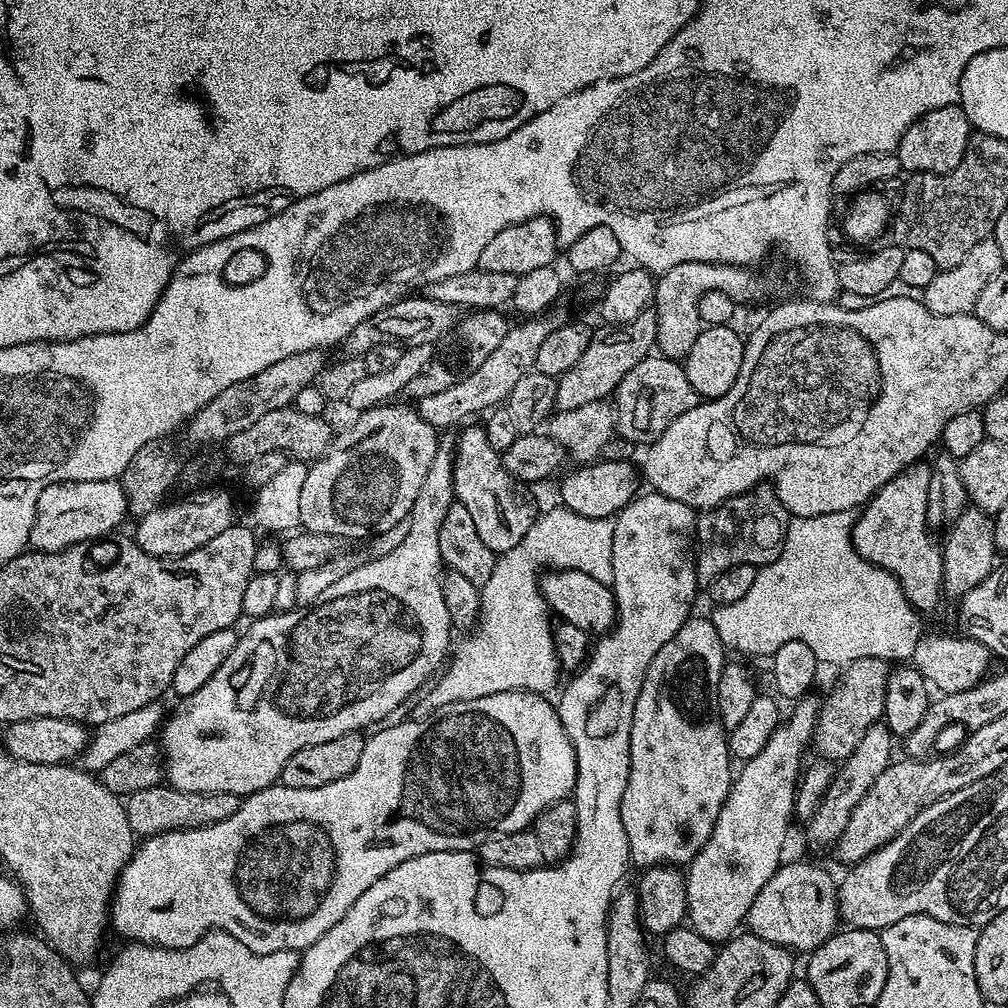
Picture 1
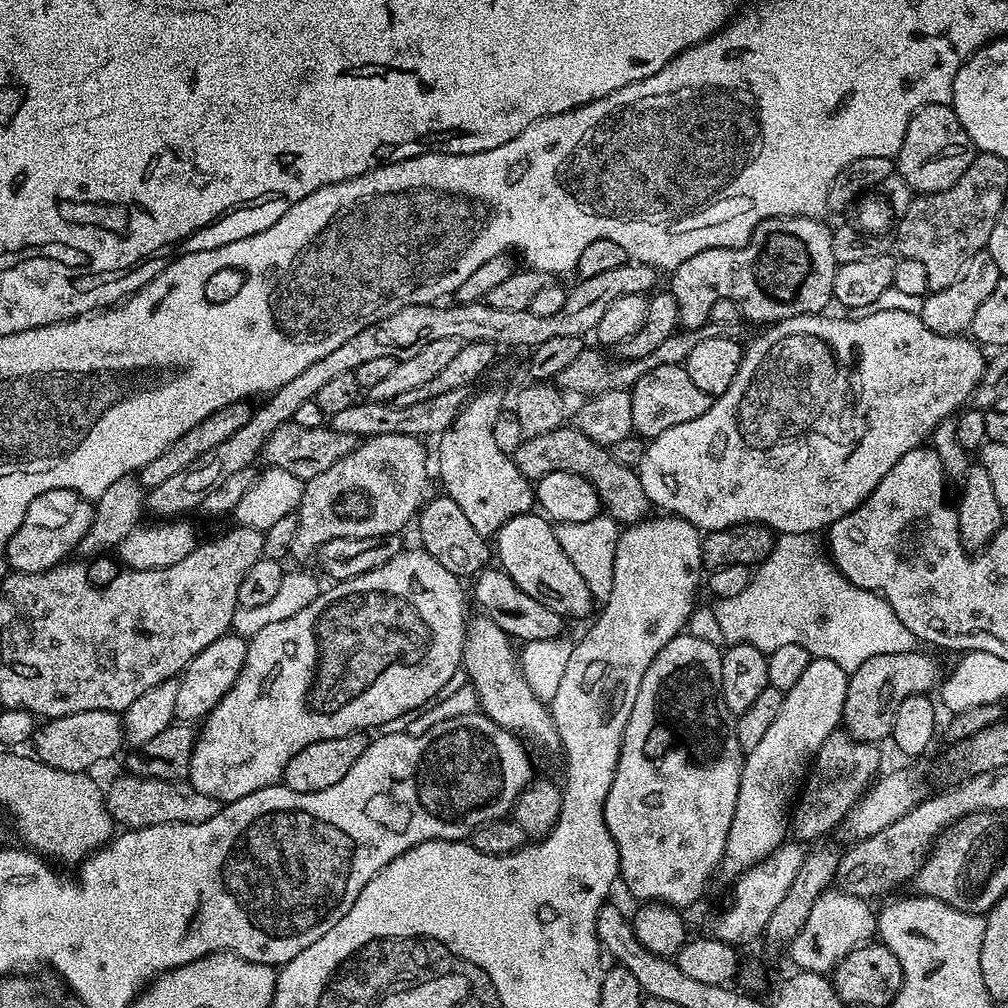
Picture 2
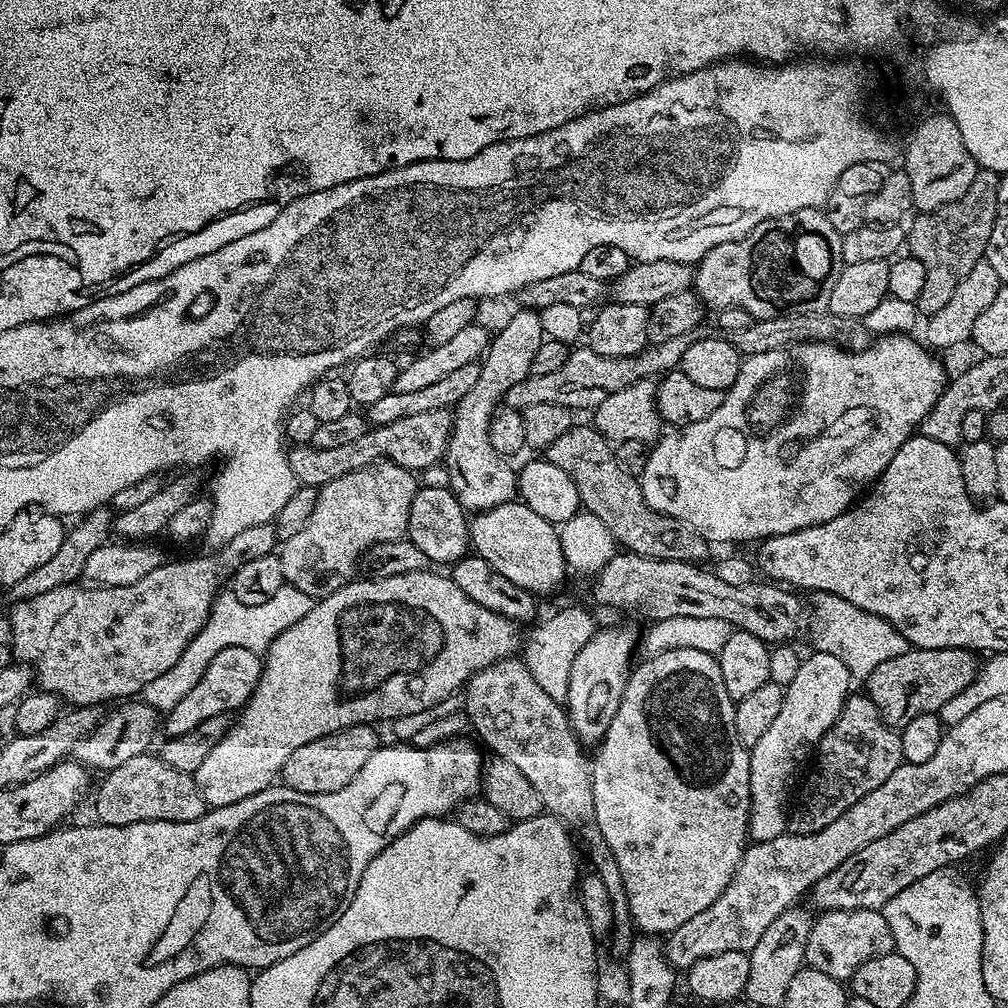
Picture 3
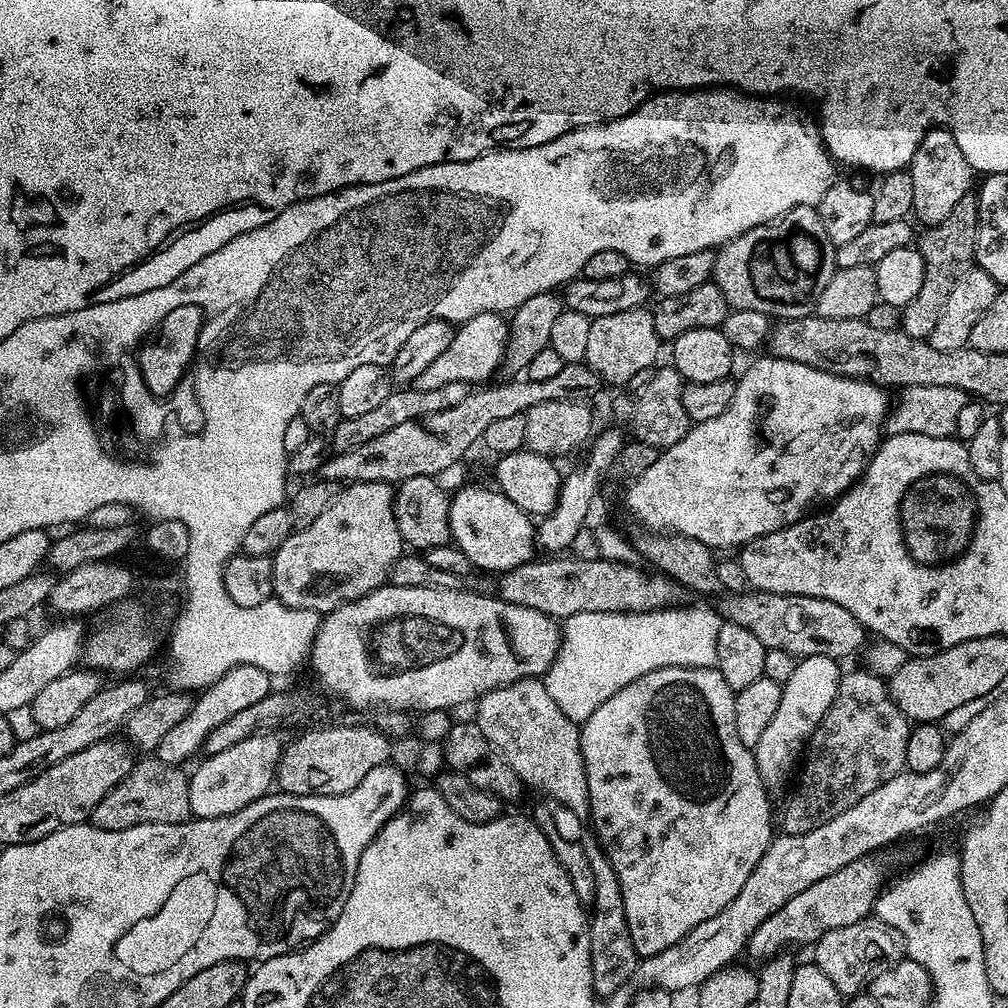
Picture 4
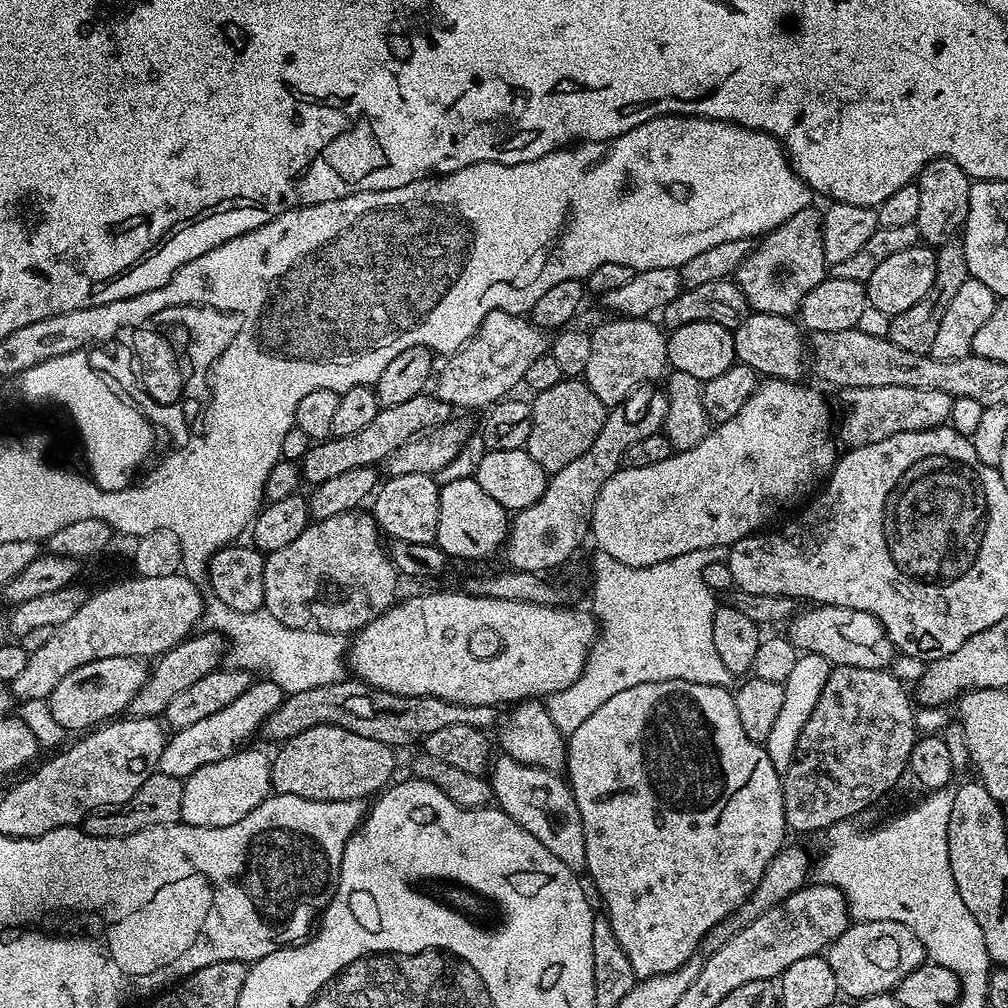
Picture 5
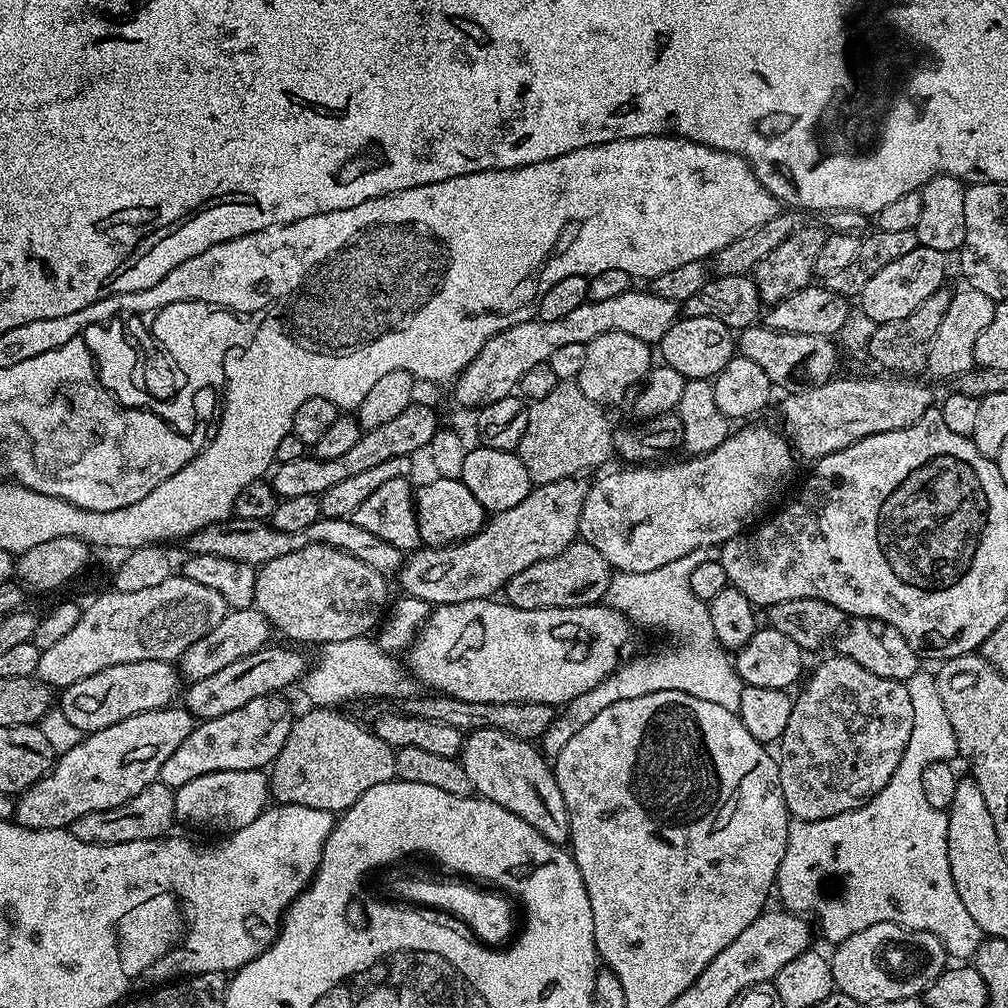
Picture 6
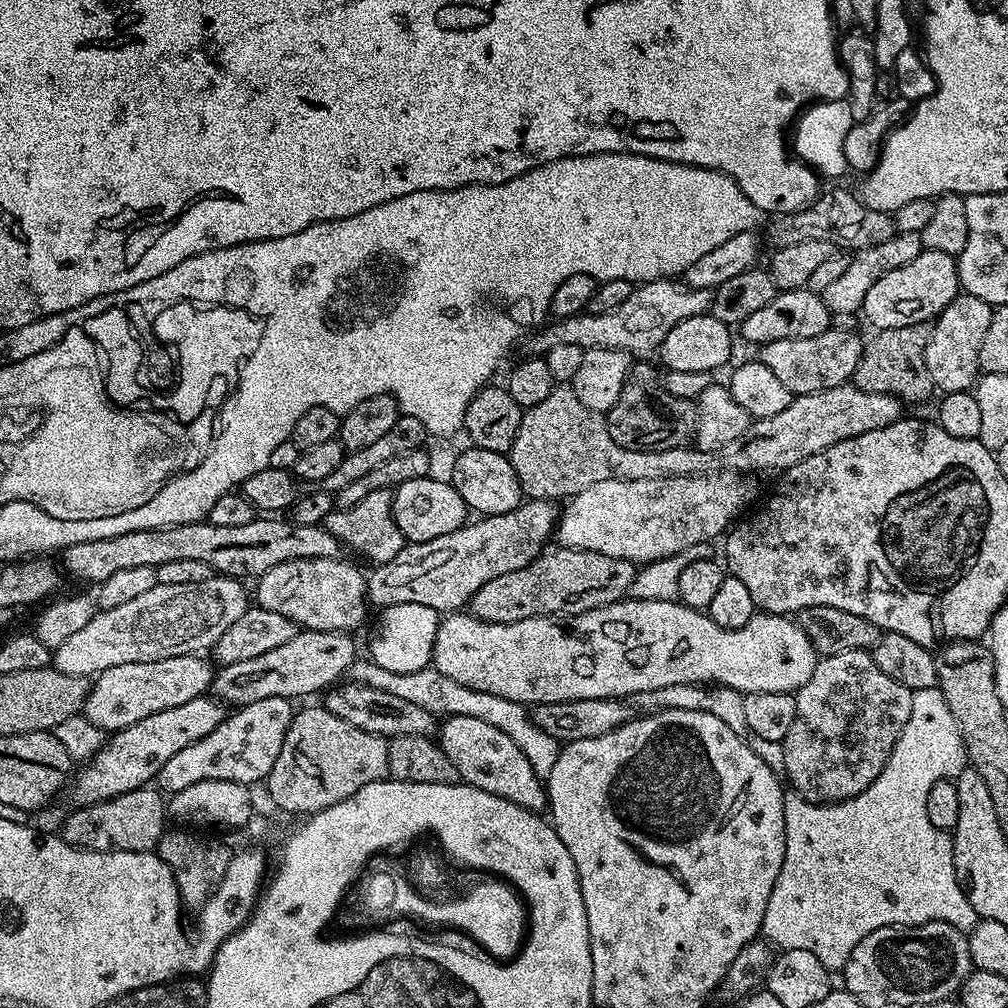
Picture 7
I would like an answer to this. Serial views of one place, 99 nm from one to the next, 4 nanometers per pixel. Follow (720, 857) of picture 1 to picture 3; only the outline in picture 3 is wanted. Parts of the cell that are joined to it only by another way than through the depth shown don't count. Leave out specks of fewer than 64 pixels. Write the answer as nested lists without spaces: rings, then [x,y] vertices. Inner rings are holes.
[[[813,651],[812,656],[805,655],[798,666],[798,675],[794,682],[790,682],[784,689],[784,701],[782,711],[774,723],[767,728],[766,734],[758,743],[750,749],[750,814],[748,815],[748,834],[753,841],[773,840],[785,835],[788,818],[790,815],[790,803],[788,804],[788,791],[792,788],[792,779],[796,776],[796,767],[804,755],[811,753],[820,743],[822,734],[834,726],[842,706],[848,700],[850,689],[854,684],[854,677],[834,658],[834,654]]]

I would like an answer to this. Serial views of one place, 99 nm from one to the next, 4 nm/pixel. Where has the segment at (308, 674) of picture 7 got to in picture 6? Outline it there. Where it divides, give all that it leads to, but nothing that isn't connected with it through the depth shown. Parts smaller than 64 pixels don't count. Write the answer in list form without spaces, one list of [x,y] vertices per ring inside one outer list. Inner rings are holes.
[[[266,646],[262,650],[258,650],[254,654],[246,654],[246,658],[238,658],[238,662],[230,662],[230,666],[225,666],[222,670],[217,670],[214,674],[209,674],[206,678],[198,678],[197,680],[191,681],[187,685],[186,691],[182,696],[183,707],[187,708],[191,716],[195,716],[197,721],[209,720],[210,718],[222,718],[222,714],[231,714],[234,710],[240,709],[242,706],[246,706],[246,702],[254,702],[254,698],[262,698],[263,696],[275,696],[277,694],[283,693],[285,690],[283,688],[288,688],[292,683],[299,681],[301,677],[305,675],[306,663],[304,664],[304,656],[292,646],[284,646],[288,648],[272,648],[273,646]]]

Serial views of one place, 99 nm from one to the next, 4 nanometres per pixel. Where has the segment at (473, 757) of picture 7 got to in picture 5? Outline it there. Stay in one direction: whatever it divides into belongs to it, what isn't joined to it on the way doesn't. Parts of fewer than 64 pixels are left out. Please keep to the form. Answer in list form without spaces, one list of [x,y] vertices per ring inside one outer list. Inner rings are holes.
[[[500,754],[491,761],[490,779],[495,807],[510,814],[522,830],[530,830],[530,834],[534,834],[534,838],[538,838],[538,842],[542,842],[542,846],[546,846],[546,850],[562,862],[562,866],[577,874],[585,871],[586,838],[582,834],[582,818],[578,814],[572,789],[563,775]]]

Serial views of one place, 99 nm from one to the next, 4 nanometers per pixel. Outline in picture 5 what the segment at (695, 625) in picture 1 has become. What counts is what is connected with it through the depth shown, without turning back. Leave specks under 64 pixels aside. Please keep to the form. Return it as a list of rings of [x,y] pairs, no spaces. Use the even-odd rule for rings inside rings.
[[[680,680],[642,682],[641,685],[633,686],[628,690],[619,691],[612,698],[607,699],[590,717],[586,718],[578,730],[574,730],[567,737],[567,765],[566,779],[569,788],[574,794],[574,802],[578,806],[578,814],[582,818],[582,834],[586,838],[586,876],[592,879],[592,884],[596,887],[596,892],[600,895],[600,900],[604,903],[602,908],[603,915],[608,917],[610,929],[614,930],[614,937],[618,938],[618,944],[626,952],[630,960],[634,974],[638,978],[645,976],[661,976],[667,972],[678,970],[686,961],[693,959],[697,955],[698,949],[703,945],[704,936],[714,926],[724,923],[729,916],[734,915],[743,904],[750,898],[750,894],[758,886],[762,874],[766,874],[766,866],[780,853],[781,848],[785,847],[784,832],[789,831],[788,823],[784,817],[784,803],[782,802],[782,776],[776,771],[774,762],[770,762],[768,751],[763,744],[755,744],[750,738],[746,738],[746,730],[742,730],[742,721],[738,719],[738,706],[734,706],[734,695],[727,687],[722,685],[702,685],[699,682],[688,682]]]

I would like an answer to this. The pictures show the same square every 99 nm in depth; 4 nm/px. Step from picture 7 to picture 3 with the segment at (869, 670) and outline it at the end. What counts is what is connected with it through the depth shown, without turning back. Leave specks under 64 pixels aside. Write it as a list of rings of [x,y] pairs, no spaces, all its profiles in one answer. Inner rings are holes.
[[[866,694],[849,695],[834,726],[822,734],[814,749],[816,769],[804,784],[804,804],[791,809],[787,831],[793,836],[826,830],[830,822],[842,818],[858,798],[866,798],[870,790],[878,790],[894,770],[904,763],[900,733],[878,714],[874,702]]]

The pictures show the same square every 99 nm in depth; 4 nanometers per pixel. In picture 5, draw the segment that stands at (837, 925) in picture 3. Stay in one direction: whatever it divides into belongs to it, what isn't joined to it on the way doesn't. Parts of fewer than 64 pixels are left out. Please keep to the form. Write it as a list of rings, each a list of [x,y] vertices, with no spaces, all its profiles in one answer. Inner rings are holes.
[[[861,920],[849,923],[848,929],[834,943],[828,945],[826,958],[830,962],[830,970],[834,970],[834,982],[838,982],[840,992],[843,995],[853,996],[853,1001],[856,1002],[865,1000],[867,996],[877,996],[883,992],[891,993],[906,974],[918,970],[918,966],[926,960],[922,942],[918,942],[914,930],[902,926],[902,922],[889,920]]]

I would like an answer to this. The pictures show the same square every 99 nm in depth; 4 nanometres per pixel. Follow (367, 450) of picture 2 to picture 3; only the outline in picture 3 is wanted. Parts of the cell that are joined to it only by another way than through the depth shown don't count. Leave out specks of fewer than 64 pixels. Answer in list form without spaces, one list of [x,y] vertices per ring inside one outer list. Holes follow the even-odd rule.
[[[382,460],[362,470],[342,474],[342,478],[334,478],[334,482],[323,484],[317,491],[314,510],[306,526],[302,526],[301,532],[294,534],[294,538],[279,545],[278,555],[282,562],[284,582],[315,598],[334,594],[342,586],[352,583],[357,575],[356,563],[360,555],[364,556],[376,543],[394,542],[407,537],[410,502],[414,502],[418,487],[416,480],[417,477],[409,468]]]

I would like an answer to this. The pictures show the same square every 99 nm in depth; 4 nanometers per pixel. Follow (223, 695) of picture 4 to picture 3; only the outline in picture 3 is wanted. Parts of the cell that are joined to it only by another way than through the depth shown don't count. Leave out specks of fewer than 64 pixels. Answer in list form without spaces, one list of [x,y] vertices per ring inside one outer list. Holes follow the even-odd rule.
[[[228,646],[214,656],[210,666],[206,666],[206,674],[198,678],[194,690],[178,702],[172,711],[167,713],[162,720],[162,732],[165,737],[187,734],[194,730],[194,726],[202,726],[206,718],[214,718],[214,714],[223,712],[232,714],[244,707],[254,694],[260,676],[264,672],[261,653],[254,650],[242,650],[242,646]]]

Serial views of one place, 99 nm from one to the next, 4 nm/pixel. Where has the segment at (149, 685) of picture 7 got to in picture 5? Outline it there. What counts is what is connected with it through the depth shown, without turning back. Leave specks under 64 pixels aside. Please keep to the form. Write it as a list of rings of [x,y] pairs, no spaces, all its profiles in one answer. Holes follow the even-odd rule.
[[[134,656],[98,658],[98,662],[86,662],[86,666],[70,670],[70,674],[66,674],[66,678],[54,686],[47,699],[50,713],[54,714],[55,721],[64,728],[65,733],[87,733],[123,713],[138,690],[142,690],[149,671],[149,665]]]

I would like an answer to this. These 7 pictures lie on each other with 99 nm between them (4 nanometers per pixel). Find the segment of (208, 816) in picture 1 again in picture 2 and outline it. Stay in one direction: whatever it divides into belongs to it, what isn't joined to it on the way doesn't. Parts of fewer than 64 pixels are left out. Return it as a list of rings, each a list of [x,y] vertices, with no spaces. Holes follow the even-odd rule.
[[[123,774],[106,788],[108,812],[117,825],[128,830],[142,830],[146,826],[163,824],[201,824],[210,822],[222,807],[221,801],[202,794],[191,782],[184,780],[159,780]]]

